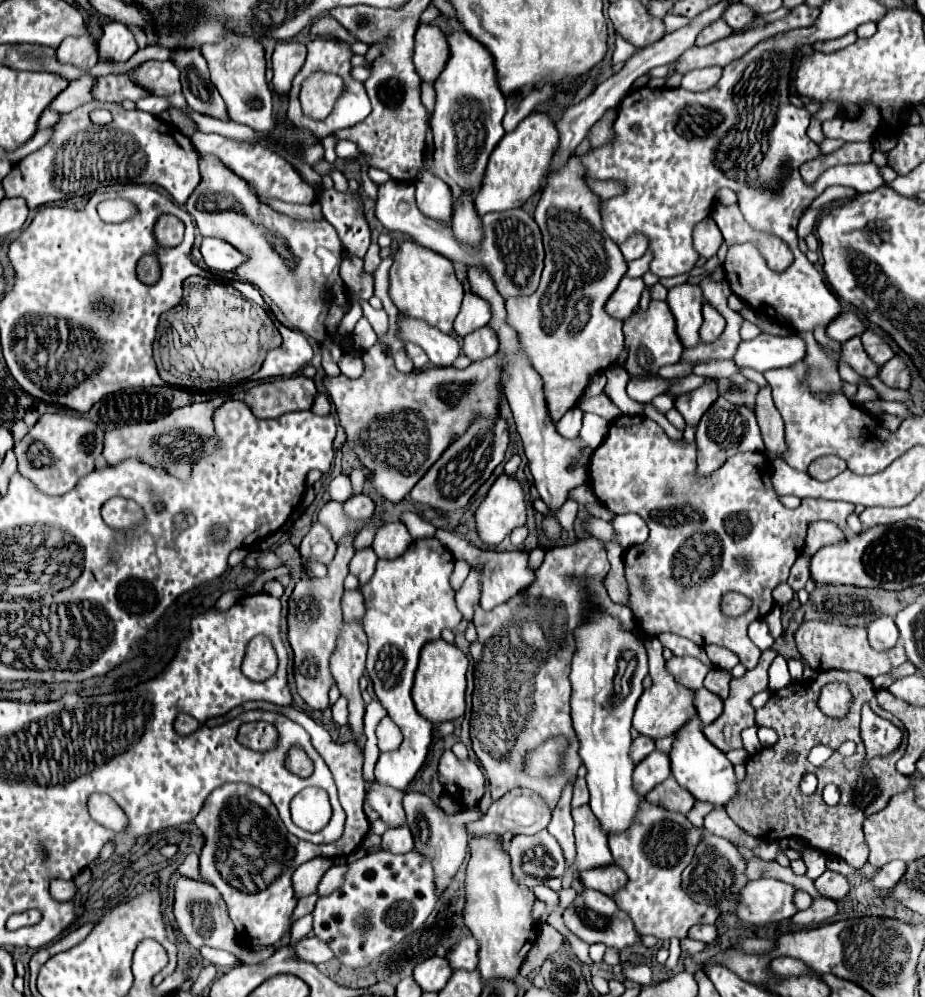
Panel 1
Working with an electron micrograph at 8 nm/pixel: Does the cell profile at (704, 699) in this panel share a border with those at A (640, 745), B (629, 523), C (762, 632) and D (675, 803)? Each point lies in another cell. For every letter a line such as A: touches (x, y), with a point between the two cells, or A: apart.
A: apart
B: apart
C: apart
D: apart

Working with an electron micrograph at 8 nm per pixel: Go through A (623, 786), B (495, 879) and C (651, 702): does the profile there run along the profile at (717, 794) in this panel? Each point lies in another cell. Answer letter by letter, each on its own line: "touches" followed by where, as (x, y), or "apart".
A: apart
B: apart
C: touches (684, 724)

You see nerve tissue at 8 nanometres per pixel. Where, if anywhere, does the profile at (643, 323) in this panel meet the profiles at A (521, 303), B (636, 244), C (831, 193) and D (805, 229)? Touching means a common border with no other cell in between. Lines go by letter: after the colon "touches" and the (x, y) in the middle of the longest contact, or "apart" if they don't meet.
A: touches (624, 341)
B: apart
C: apart
D: apart

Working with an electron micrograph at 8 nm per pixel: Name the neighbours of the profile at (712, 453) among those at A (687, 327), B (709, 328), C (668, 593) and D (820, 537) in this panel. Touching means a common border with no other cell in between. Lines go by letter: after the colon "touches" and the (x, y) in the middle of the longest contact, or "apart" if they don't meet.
A: apart
B: apart
C: touches (723, 463)
D: apart

